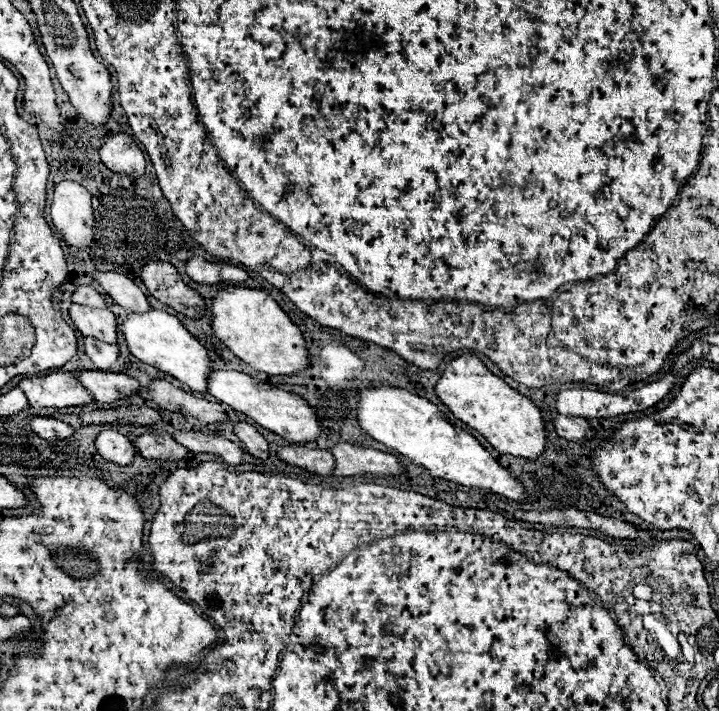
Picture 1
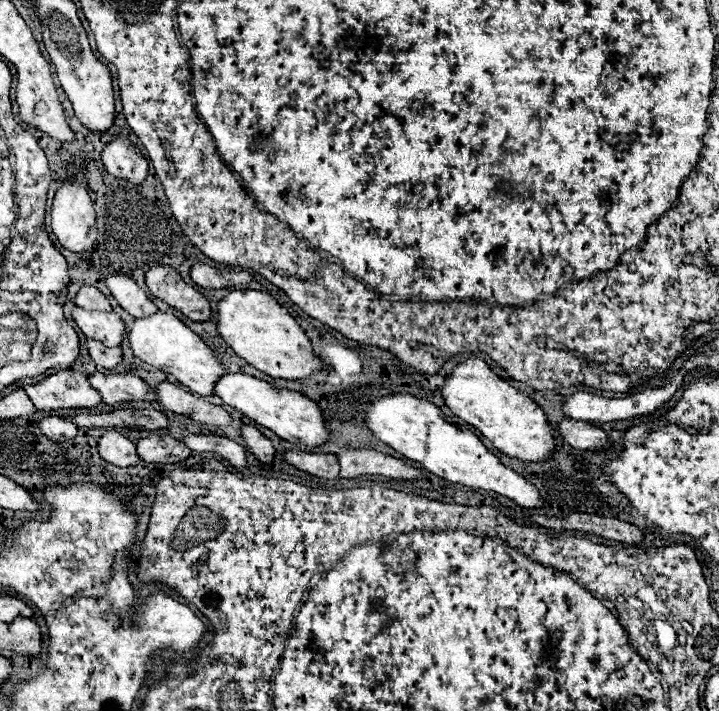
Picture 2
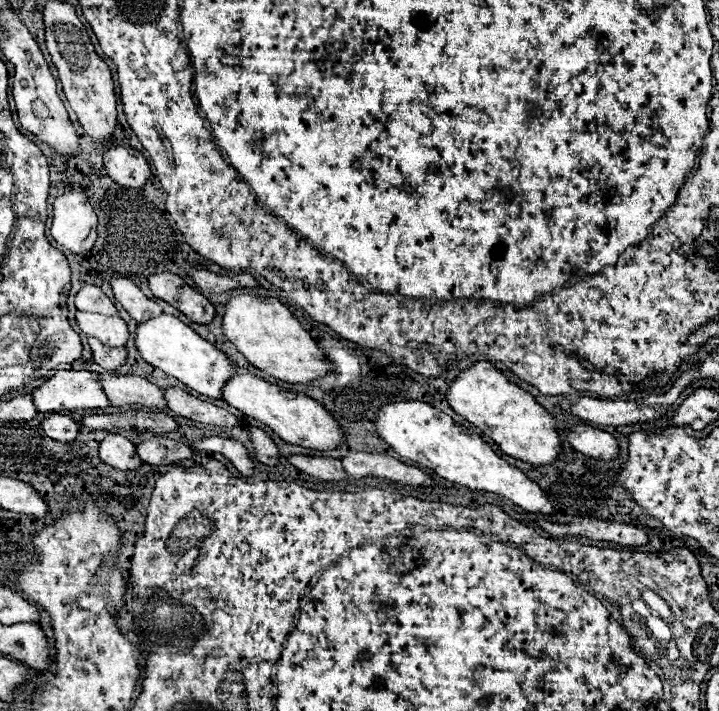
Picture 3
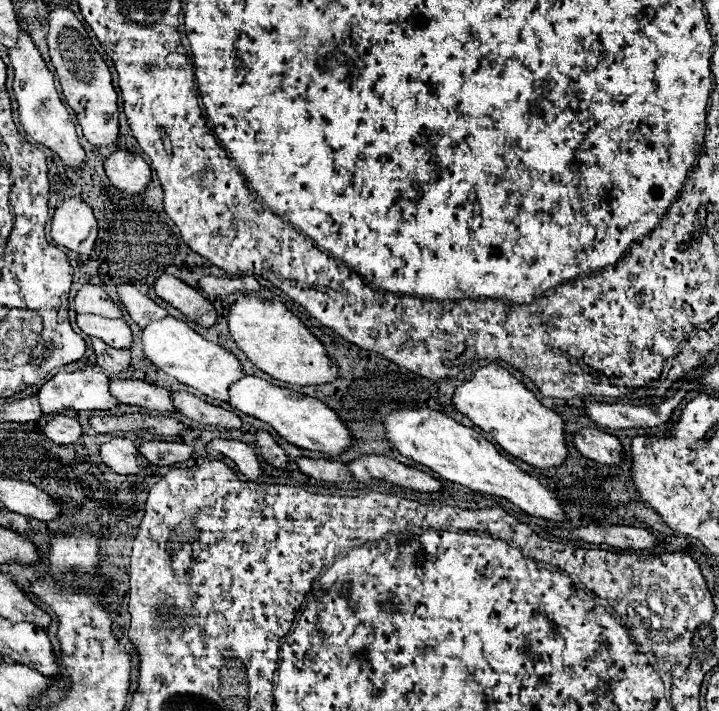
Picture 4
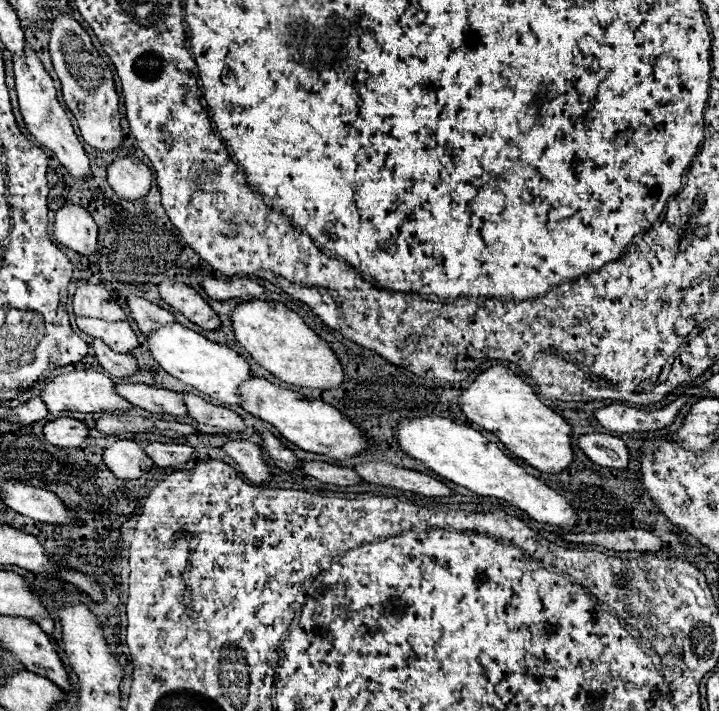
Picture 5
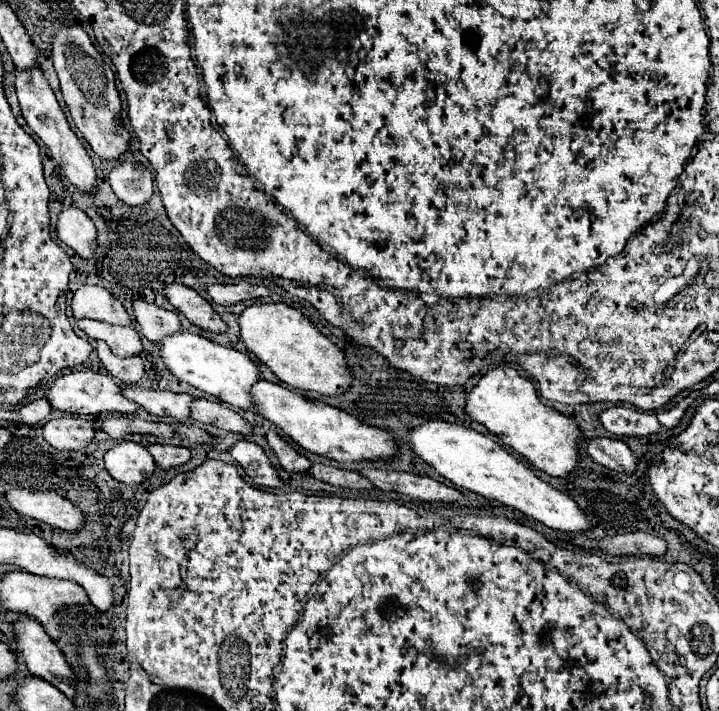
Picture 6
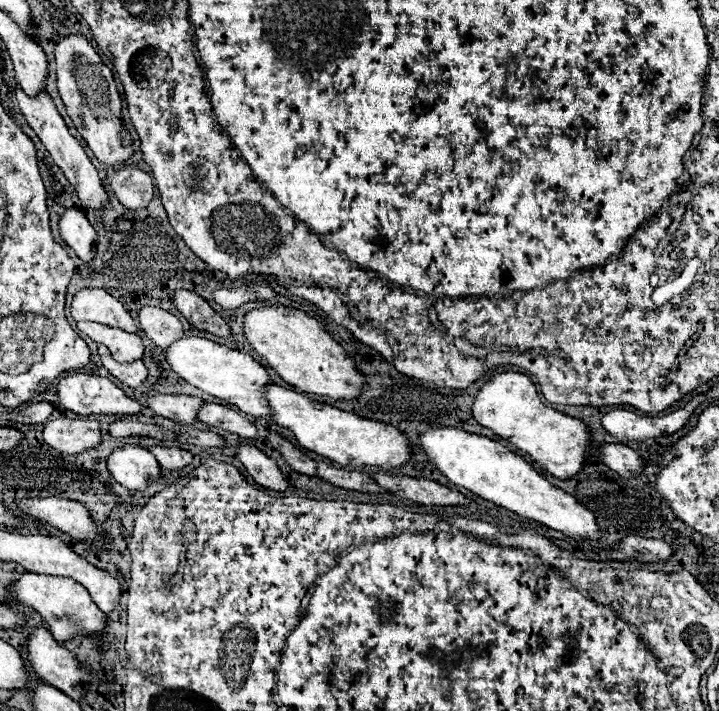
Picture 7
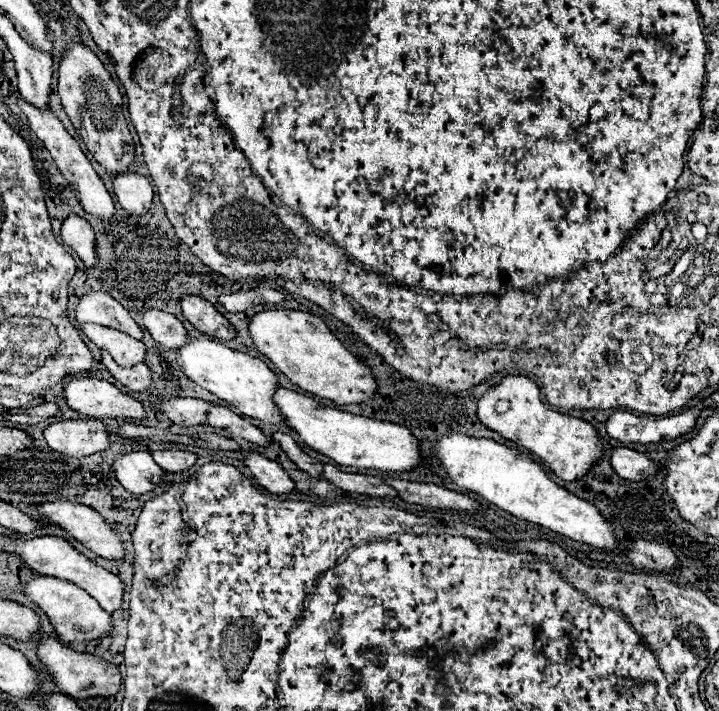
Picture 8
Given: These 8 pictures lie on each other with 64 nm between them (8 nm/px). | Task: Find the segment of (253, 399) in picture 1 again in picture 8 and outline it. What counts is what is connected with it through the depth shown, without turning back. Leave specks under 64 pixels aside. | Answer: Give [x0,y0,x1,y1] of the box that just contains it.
[274,388,420,472]

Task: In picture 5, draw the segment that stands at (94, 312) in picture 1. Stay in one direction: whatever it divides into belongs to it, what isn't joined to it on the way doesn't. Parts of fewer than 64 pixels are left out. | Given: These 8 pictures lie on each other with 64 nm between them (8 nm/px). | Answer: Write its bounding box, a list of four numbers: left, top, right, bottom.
[76,316,138,354]

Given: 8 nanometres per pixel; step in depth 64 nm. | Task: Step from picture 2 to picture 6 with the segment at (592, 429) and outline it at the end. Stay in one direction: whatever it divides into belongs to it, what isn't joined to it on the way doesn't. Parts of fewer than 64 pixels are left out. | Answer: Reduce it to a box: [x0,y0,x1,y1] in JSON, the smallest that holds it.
[582,438,636,474]

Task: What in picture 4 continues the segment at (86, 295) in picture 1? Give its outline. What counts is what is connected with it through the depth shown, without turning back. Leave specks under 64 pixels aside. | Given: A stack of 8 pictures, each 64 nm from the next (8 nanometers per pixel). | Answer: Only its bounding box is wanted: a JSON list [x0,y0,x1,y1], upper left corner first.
[74,286,122,318]

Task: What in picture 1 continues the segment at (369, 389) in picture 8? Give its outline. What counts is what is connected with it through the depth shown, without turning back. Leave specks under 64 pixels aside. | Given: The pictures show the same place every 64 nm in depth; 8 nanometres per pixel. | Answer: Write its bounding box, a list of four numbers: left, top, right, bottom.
[212,286,308,376]

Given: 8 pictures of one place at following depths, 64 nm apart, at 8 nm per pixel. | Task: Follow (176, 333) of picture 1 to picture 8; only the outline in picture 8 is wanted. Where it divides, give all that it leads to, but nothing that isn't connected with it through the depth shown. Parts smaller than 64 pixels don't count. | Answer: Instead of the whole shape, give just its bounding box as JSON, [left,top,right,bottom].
[176,340,284,424]

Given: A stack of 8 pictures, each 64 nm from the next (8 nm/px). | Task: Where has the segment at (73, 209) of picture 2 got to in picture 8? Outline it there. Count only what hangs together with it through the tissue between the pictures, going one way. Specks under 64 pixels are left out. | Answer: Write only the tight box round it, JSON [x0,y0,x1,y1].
[62,214,96,268]

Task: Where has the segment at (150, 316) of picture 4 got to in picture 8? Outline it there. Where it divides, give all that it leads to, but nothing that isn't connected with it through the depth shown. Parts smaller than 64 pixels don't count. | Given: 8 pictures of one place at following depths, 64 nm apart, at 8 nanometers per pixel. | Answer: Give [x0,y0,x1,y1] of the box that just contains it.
[142,310,188,348]

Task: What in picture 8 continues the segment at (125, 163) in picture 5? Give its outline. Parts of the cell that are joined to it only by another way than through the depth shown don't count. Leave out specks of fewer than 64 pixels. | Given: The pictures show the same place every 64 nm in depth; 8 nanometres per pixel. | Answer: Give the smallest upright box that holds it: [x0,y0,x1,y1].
[112,172,154,214]

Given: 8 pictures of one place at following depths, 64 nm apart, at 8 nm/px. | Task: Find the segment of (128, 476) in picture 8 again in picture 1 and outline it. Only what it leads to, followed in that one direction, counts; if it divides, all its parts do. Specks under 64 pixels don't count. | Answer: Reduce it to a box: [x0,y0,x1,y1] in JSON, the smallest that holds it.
[96,430,136,466]

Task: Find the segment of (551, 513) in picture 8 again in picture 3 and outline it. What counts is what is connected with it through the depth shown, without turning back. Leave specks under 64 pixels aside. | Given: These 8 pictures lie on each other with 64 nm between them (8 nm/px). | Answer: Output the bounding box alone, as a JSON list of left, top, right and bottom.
[376,400,552,514]

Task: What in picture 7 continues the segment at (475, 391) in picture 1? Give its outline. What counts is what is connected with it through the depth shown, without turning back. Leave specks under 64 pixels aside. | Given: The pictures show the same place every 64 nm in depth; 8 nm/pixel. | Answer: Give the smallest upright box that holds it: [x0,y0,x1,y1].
[472,372,590,480]

